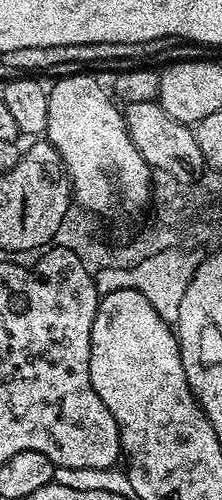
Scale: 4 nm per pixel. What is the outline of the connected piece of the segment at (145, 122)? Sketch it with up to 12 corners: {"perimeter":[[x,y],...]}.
{"perimeter":[[159,102],[122,113],[137,153],[190,183],[205,164],[194,130]]}

